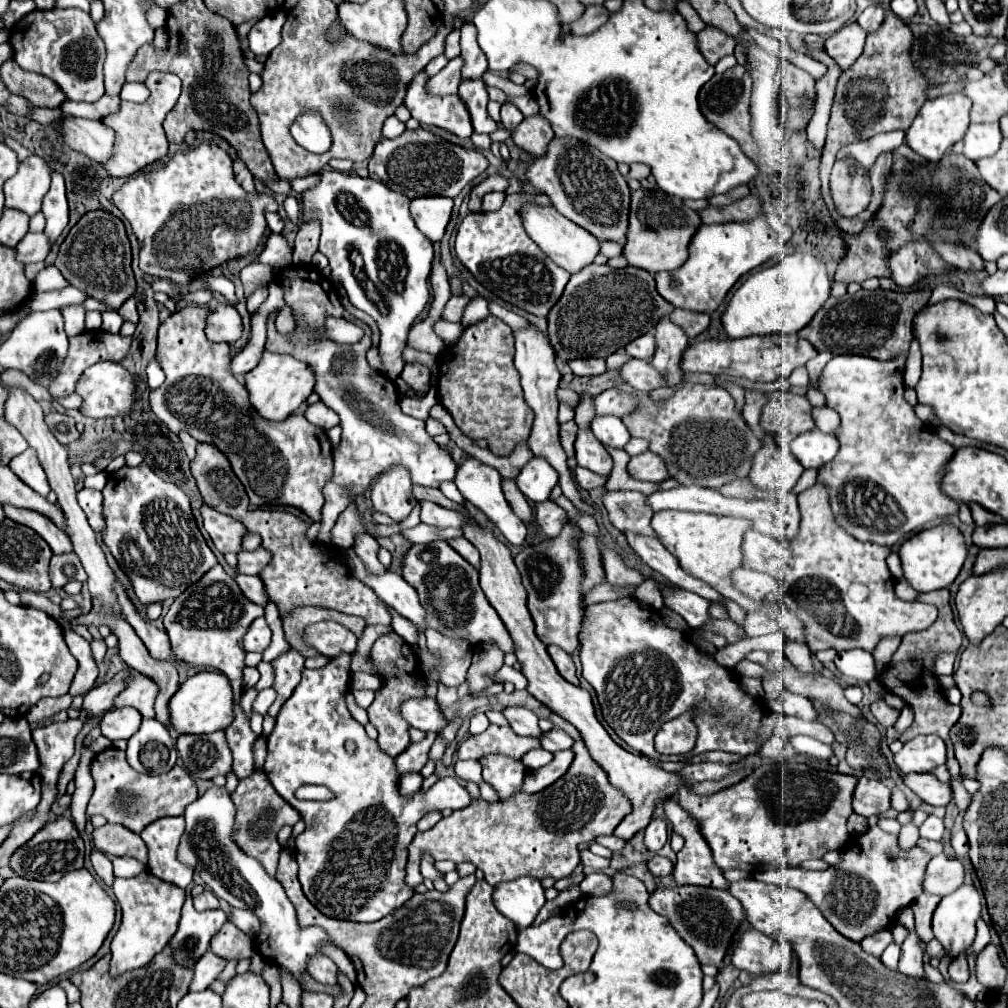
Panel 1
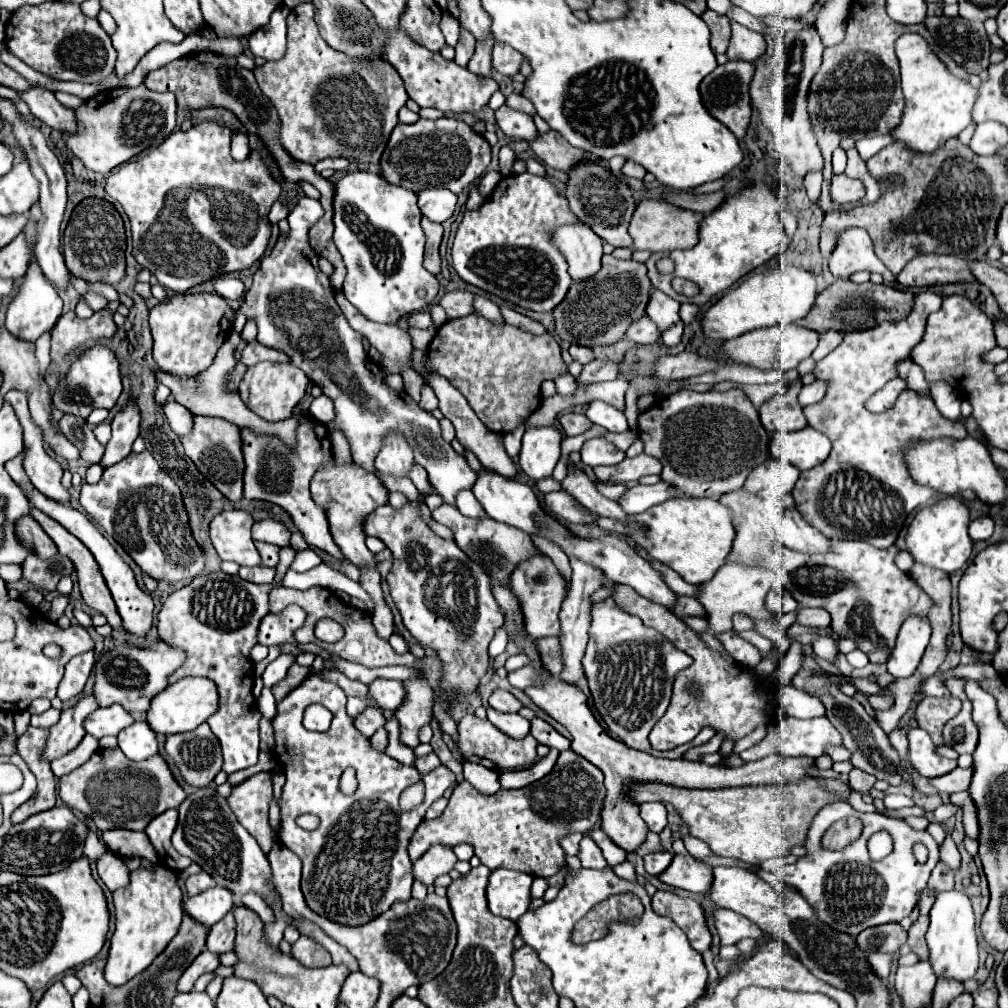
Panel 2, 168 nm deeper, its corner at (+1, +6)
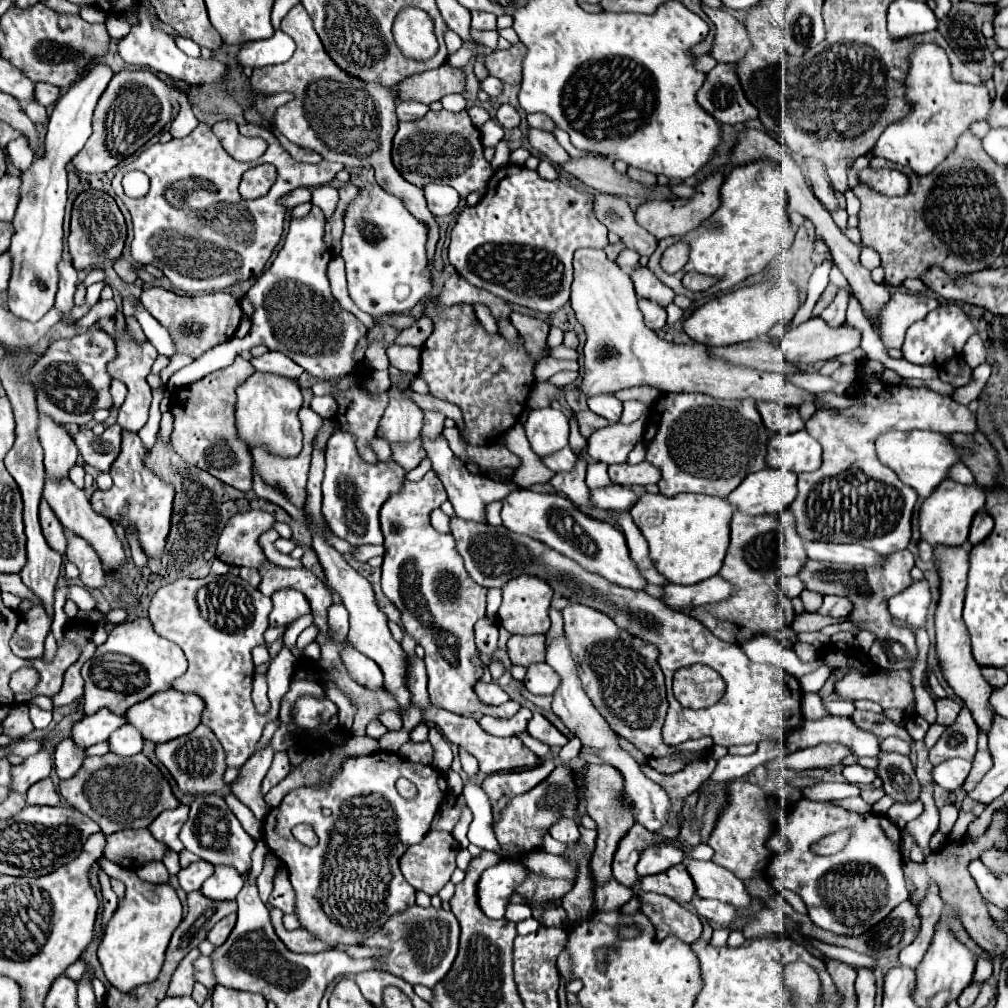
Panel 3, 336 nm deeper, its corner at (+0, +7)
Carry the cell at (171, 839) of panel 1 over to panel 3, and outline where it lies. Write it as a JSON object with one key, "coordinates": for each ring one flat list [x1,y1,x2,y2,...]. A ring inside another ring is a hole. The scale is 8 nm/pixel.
{"coordinates":[[179,806,179,808,173,808,173,810,165,810,163,814,159,814,159,818,155,818,149,824,149,830,167,848,171,848,175,852,181,852,183,844,179,840,179,832,181,832,187,818,189,818,189,806]]}

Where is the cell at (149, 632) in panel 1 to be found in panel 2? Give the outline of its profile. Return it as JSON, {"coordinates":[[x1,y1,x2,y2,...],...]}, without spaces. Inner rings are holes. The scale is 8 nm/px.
{"coordinates":[[24,489,24,495,28,497,28,501,30,501,36,509,44,511,48,517,52,517,54,521,58,521,64,529,68,529,72,535,76,535,76,537,88,547,88,551,94,555,96,563,100,565,100,571,102,571,102,575,104,575,104,579,106,579,106,585,108,585,108,589,110,589,110,593,112,593,112,597,114,597,114,603,116,603,116,607,118,607,118,613,120,613,120,617,122,617,122,623,124,623,126,631,130,631,130,633,134,633,134,635,138,635,138,637,146,637,146,635,150,633,152,621,154,621,154,617,152,617,152,613,154,613,152,597,150,597,148,593,144,593,144,591,136,585,136,579,134,579,132,569,120,559,120,555,114,551,114,547,108,543,108,539,92,525,92,521,90,521,86,515,82,515,82,513,76,511,76,509,72,509,70,505,58,503,58,501,42,495,38,489,32,489,32,491,26,491,26,489]]}

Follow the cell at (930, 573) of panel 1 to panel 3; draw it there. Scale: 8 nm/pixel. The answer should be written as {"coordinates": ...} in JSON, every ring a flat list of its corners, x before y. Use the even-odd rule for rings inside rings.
{"coordinates":[[945,478,933,494,923,500,921,510,919,510,919,528,921,528,921,538,929,542,931,546,935,544,945,544,945,546,963,546,969,536,969,526,977,510,985,506,985,488,979,484,959,484,951,478]]}

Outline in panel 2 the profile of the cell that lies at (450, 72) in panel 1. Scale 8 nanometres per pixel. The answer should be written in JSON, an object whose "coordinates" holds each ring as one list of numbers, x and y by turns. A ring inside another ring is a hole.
{"coordinates":[[462,29,460,33,460,41,456,45,456,57,454,57,454,63,460,65,460,67,466,67,470,57,474,55,474,45,476,45,476,39,472,39,472,35,468,35,468,31]]}

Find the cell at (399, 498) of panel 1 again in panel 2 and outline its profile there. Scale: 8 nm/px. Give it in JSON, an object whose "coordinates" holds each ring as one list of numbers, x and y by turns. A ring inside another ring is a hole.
{"coordinates":[[390,435,376,457,376,471,392,477,406,477,414,465,412,447,400,435]]}

